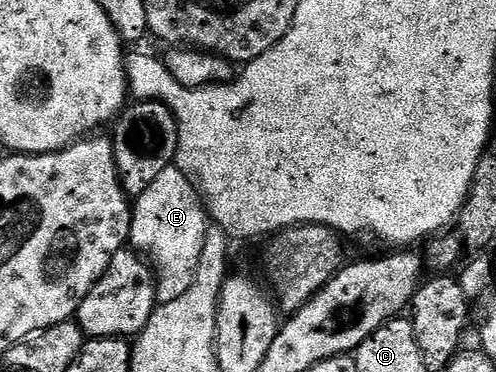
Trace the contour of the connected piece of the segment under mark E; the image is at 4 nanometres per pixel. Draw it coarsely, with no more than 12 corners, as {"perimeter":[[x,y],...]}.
{"perimeter":[[175,165],[134,200],[130,246],[158,304],[187,293],[209,228]]}

